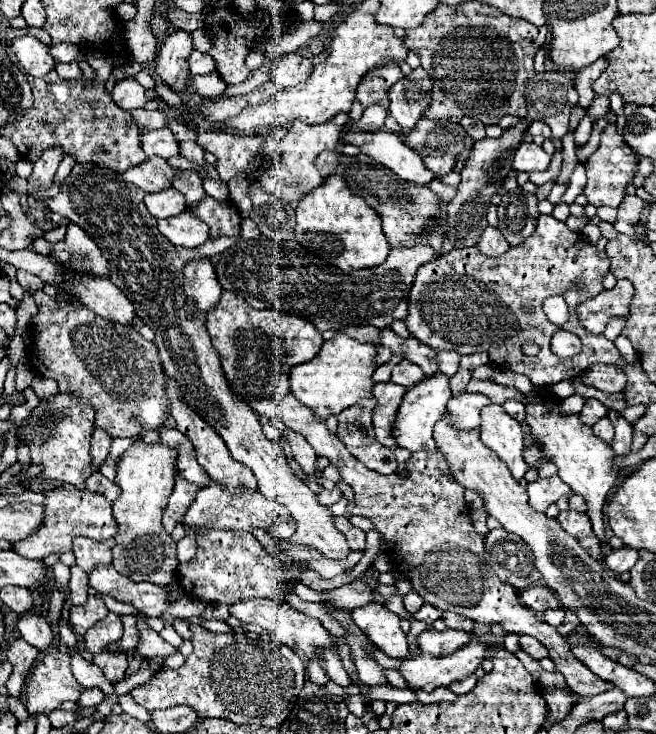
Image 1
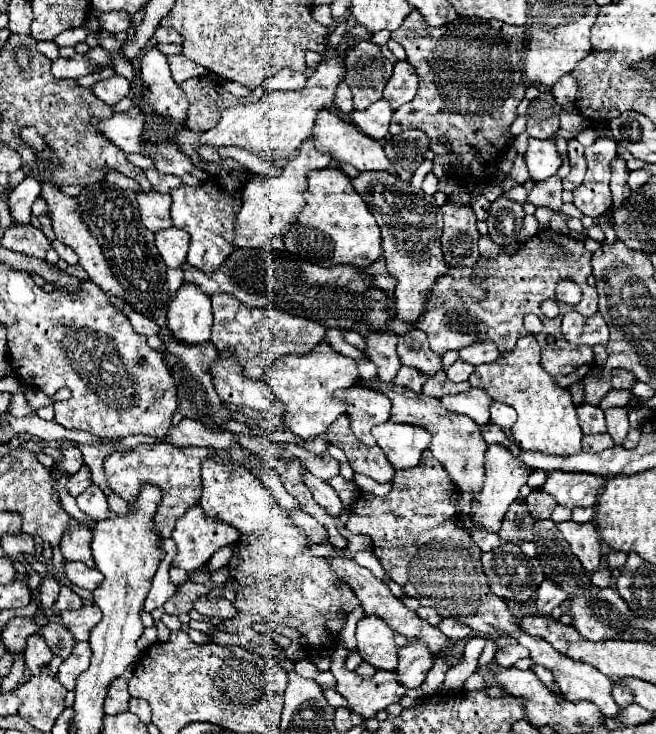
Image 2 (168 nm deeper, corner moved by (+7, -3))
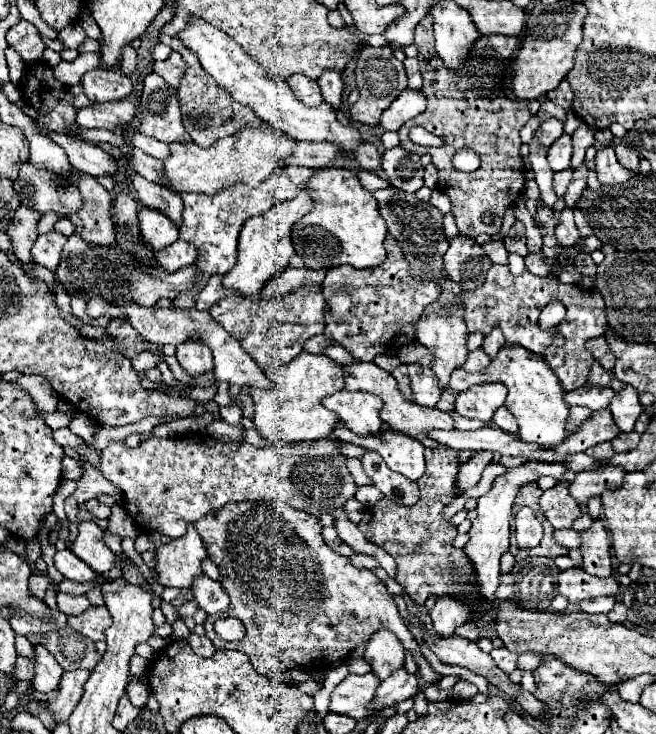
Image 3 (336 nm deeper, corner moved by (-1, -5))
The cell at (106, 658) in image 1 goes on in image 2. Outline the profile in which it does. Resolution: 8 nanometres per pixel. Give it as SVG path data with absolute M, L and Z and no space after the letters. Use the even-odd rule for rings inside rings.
M128 666L128 670L124 670L124 674L120 678L116 678L116 682L112 682L112 686L108 686L108 694L104 700L104 712L106 714L120 714L128 710L128 680L132 678L132 670L134 666Z

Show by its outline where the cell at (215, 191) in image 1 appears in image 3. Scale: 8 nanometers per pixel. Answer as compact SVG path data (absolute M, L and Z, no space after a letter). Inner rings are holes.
M136 132L132 138L130 138L132 146L144 150L146 154L158 158L158 160L166 160L168 158L168 146L156 138L146 138L146 136L140 136L140 132Z

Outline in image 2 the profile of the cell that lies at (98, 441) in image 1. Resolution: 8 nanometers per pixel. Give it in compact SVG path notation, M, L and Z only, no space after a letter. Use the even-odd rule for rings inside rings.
M82 466L74 476L70 476L68 492L70 492L72 496L78 496L78 494L84 492L90 484L92 484L92 480L90 480L90 468L88 468L88 466Z

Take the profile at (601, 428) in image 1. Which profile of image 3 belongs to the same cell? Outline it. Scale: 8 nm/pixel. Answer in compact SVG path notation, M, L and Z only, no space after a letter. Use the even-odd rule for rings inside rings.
M602 442L598 446L588 448L586 454L588 456L594 456L594 460L610 460L614 456L614 450L612 450L612 444L610 442Z

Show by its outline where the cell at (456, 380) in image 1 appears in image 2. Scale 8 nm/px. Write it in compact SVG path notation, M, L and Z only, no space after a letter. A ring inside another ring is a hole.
M458 360L458 362L454 362L454 364L446 370L446 376L448 376L450 382L466 382L472 372L474 372L474 366Z

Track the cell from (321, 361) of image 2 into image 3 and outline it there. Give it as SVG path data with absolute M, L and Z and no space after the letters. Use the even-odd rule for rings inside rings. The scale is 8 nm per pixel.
M308 352L298 354L290 364L284 364L280 368L268 368L266 376L272 388L250 388L256 406L252 422L260 432L260 436L270 440L272 444L276 440L302 442L302 440L318 440L330 436L338 418L334 412L328 412L322 406L322 396L328 396L344 388L340 370L342 366L330 360L328 356L308 354Z

